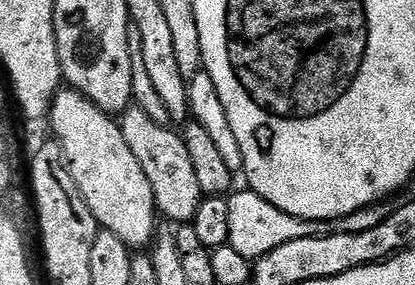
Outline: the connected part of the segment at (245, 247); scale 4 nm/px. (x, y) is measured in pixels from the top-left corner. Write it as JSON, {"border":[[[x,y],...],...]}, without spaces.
{"border":[[[248,189],[234,190],[228,196],[227,226],[231,228],[228,246],[235,249],[235,253],[244,259],[256,261],[261,259],[271,249],[279,249],[279,245],[287,245],[287,241],[299,241],[299,237],[319,237],[320,235],[334,235],[335,233],[367,233],[367,229],[375,229],[382,221],[391,217],[394,204],[389,201],[374,203],[371,207],[364,207],[342,219],[328,219],[327,221],[311,221],[310,219],[296,219],[283,209],[275,209],[271,201],[263,201],[259,193]]]}

